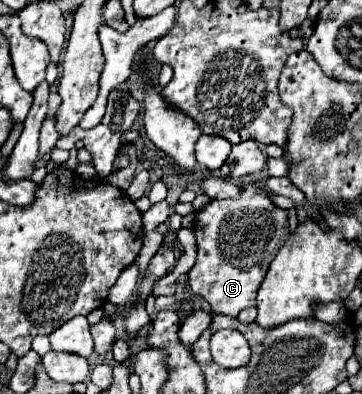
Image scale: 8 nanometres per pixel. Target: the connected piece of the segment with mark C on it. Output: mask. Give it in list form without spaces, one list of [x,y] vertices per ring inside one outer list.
[[[244,185],[236,199],[210,201],[200,211],[196,211],[192,229],[198,243],[198,259],[192,271],[188,273],[190,289],[210,305],[212,313],[222,313],[228,317],[236,317],[242,309],[256,305],[256,293],[264,281],[264,275],[272,259],[276,257],[276,251],[282,247],[284,239],[290,235],[288,213],[272,203],[268,191],[254,185]]]

